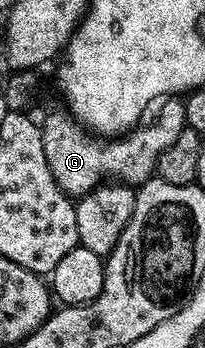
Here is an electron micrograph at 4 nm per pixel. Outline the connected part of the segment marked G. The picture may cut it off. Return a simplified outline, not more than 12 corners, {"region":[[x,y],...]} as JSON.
{"region":[[166,98],[151,124],[100,142],[69,111],[41,117],[44,156],[67,196],[107,178],[137,186],[188,127]]}

